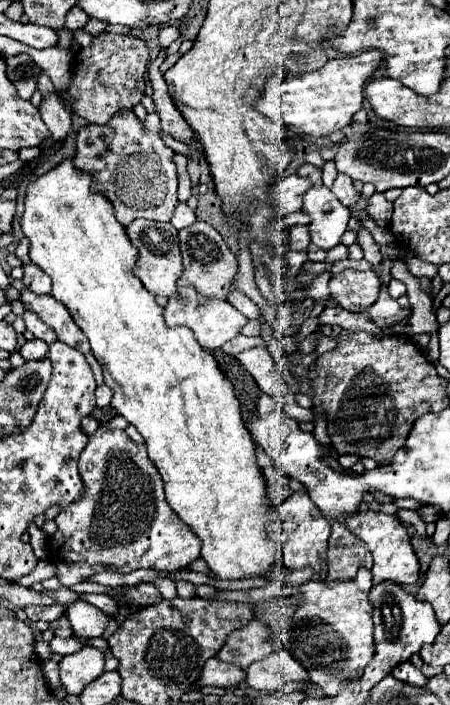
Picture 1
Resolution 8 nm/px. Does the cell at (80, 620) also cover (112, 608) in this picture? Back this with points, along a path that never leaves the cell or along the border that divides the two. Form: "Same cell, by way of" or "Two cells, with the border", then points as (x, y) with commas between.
Two cells, with the border (80, 600), (87, 601), (89, 604), (96, 606), (107, 616), (110, 616), (110, 619)

